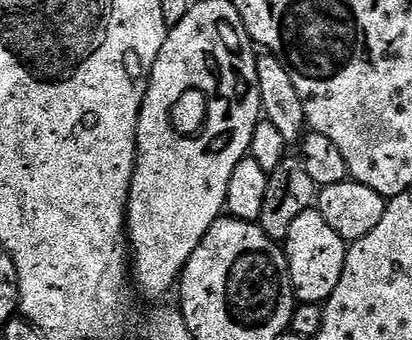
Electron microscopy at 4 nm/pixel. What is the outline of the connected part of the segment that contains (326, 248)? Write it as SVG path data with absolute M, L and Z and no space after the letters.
M319 209L302 213L290 225L290 233L282 240L284 256L288 258L288 272L292 278L292 292L296 294L297 304L314 303L323 305L338 289L342 269L346 265L349 244L345 243L322 217Z

